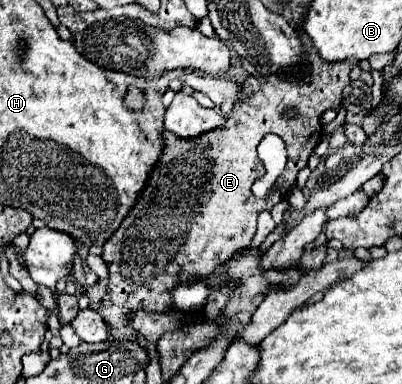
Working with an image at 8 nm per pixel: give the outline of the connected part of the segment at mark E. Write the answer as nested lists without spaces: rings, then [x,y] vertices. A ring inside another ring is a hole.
[[[298,29],[298,37],[302,39],[302,47],[306,51],[308,59],[308,69],[306,77],[310,79],[308,83],[298,81],[298,73],[294,73],[294,79],[290,79],[290,73],[286,75],[250,75],[244,85],[242,93],[244,99],[234,103],[234,109],[226,117],[224,127],[216,127],[208,133],[202,133],[200,137],[192,139],[180,139],[178,135],[174,137],[172,131],[162,131],[162,153],[160,161],[154,165],[144,189],[140,191],[134,207],[126,215],[124,223],[116,229],[116,233],[104,243],[104,253],[102,259],[108,263],[110,269],[110,287],[102,281],[98,281],[92,287],[84,287],[84,293],[90,297],[90,307],[100,311],[108,327],[112,329],[114,339],[132,339],[130,335],[134,329],[128,325],[128,315],[138,309],[150,309],[150,311],[168,311],[172,307],[172,297],[170,291],[178,283],[176,277],[172,275],[182,275],[180,281],[194,281],[198,277],[210,275],[216,263],[222,263],[224,259],[230,259],[238,249],[244,249],[250,245],[254,233],[256,233],[256,219],[262,211],[266,211],[272,201],[278,199],[278,185],[294,185],[296,175],[300,169],[306,167],[308,157],[312,155],[312,149],[320,143],[322,139],[322,113],[328,109],[338,109],[340,99],[342,99],[342,89],[346,83],[350,83],[350,69],[358,65],[360,61],[350,59],[346,63],[328,63],[324,61],[318,53],[316,47],[312,45],[312,39]],[[288,107],[298,107],[298,117],[292,121],[286,121],[282,117],[284,109]],[[266,133],[276,133],[286,141],[288,149],[288,165],[284,173],[278,177],[274,189],[268,193],[266,199],[256,199],[250,191],[252,183],[264,173],[264,165],[258,159],[256,147],[258,139]]]

